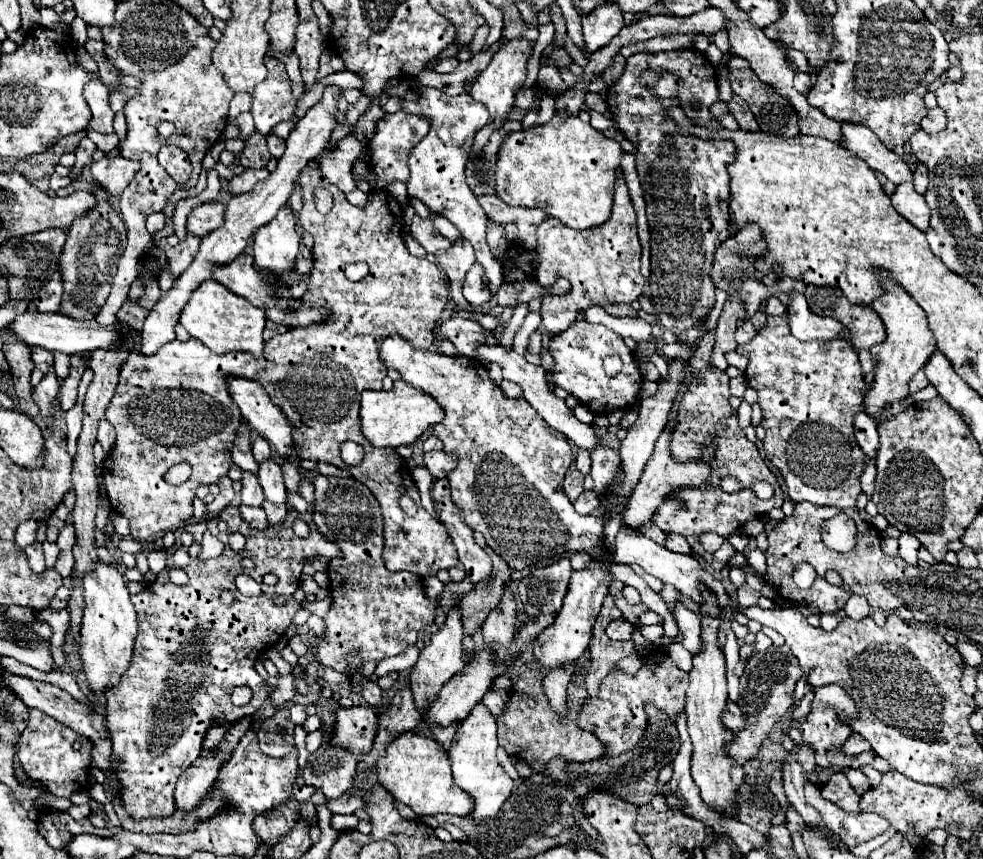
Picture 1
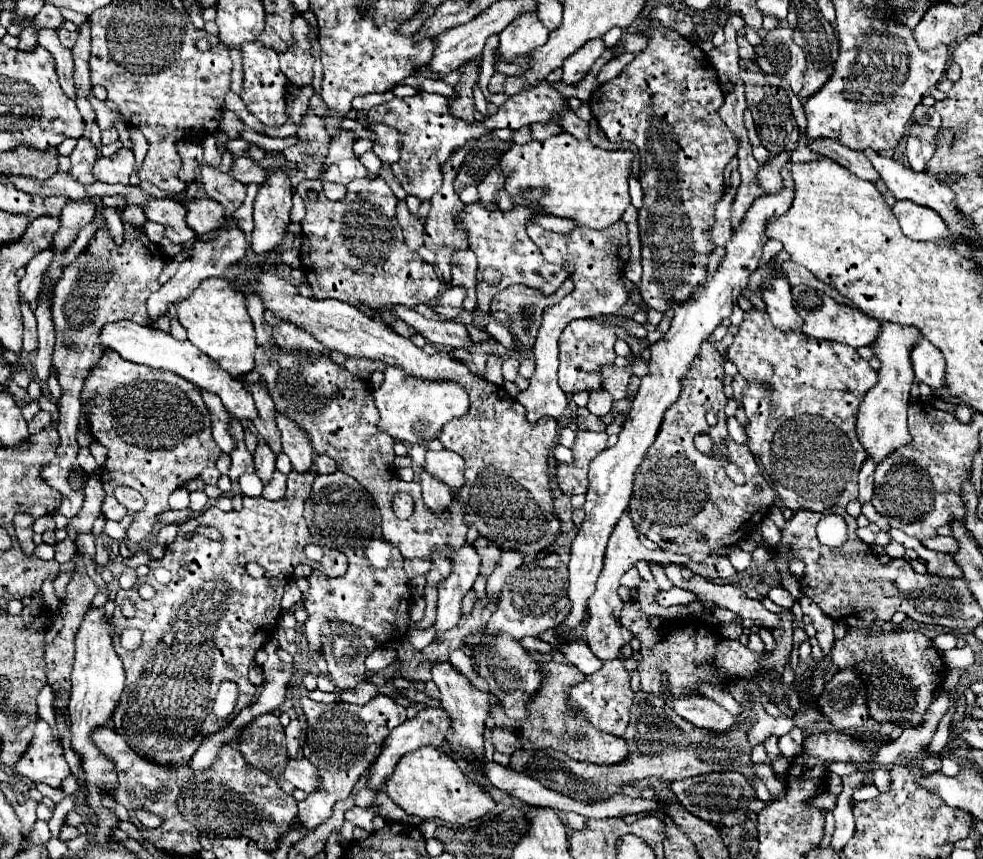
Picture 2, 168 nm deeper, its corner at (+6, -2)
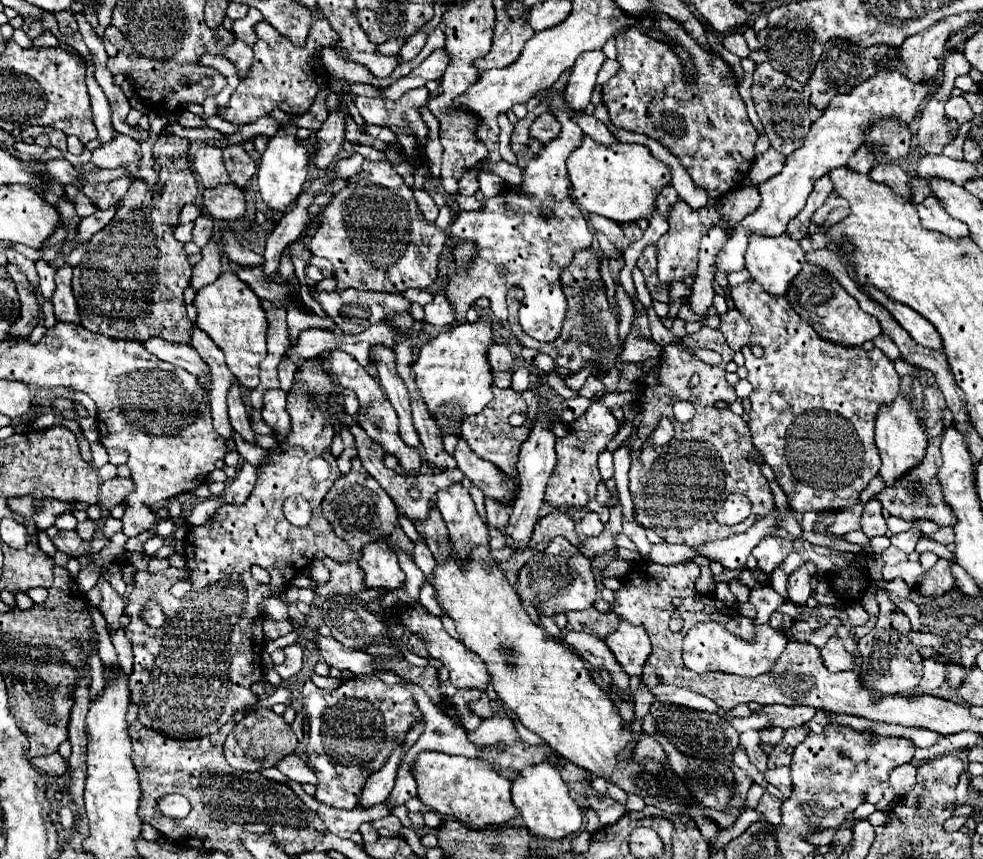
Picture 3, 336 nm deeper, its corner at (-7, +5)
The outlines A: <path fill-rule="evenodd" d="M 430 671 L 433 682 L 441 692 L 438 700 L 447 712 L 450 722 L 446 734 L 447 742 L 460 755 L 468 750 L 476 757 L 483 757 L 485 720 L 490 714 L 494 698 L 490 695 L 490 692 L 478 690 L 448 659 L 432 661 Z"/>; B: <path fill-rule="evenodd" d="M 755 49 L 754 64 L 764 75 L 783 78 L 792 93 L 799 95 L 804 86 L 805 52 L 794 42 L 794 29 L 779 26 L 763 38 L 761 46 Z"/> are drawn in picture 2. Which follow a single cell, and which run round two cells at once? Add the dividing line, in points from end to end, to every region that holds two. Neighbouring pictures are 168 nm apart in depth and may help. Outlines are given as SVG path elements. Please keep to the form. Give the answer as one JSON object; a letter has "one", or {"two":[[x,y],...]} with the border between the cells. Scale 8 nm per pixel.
{"A":"one","B":"one"}

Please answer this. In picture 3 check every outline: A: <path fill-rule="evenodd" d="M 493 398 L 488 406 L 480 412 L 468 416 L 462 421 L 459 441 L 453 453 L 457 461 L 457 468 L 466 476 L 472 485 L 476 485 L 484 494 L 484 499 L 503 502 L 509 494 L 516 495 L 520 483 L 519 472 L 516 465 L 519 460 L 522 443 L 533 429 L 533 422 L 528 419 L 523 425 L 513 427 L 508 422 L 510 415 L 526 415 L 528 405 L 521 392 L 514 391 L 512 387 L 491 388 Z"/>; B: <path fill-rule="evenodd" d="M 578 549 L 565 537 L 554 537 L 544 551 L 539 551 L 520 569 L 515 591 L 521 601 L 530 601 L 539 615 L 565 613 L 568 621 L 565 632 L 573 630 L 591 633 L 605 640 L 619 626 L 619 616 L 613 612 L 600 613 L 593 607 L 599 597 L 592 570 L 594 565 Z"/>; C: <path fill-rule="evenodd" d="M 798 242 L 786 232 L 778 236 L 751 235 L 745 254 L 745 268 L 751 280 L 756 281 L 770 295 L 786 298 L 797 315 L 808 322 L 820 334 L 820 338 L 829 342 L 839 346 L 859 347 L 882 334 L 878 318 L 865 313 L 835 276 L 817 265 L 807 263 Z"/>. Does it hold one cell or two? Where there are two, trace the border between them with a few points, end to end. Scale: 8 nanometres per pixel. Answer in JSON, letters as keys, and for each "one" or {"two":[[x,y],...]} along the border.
{"A":{"two":[[459,438],[462,437],[476,455],[492,462],[517,486]]},"B":{"two":[[592,607],[588,606],[583,609],[569,610],[566,614]]},"C":{"two":[[806,263],[788,284],[786,297]]}}

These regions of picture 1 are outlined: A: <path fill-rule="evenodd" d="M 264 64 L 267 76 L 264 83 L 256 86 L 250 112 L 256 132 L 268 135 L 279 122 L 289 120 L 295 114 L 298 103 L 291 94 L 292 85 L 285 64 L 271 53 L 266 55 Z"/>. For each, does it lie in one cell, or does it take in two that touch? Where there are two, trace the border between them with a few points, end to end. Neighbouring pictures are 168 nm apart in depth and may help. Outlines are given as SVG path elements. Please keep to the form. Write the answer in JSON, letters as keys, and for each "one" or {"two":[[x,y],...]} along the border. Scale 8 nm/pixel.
{"A":"one"}

